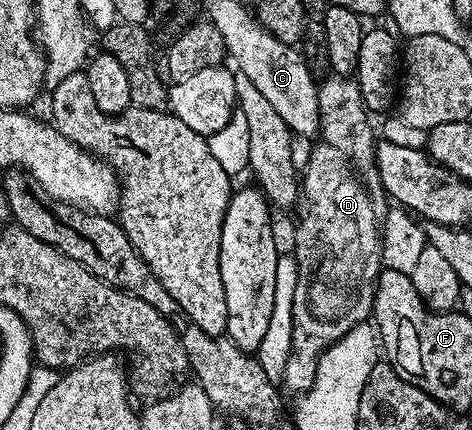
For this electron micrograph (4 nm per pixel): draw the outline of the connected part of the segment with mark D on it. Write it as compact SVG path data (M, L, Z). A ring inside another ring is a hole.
M332 75L331 80L322 81L319 87L320 100L320 128L319 137L314 141L315 149L311 152L311 157L307 160L307 169L301 172L301 208L303 204L303 213L299 216L299 229L295 232L295 249L293 255L295 257L295 265L297 266L297 290L293 290L293 310L291 311L291 356L285 362L285 370L281 377L281 384L284 389L295 392L294 394L302 394L311 389L317 374L317 366L319 365L319 357L338 342L341 338L345 338L345 334L349 334L349 330L353 330L359 324L368 323L372 319L375 311L375 286L379 283L379 273L383 271L383 232L384 224L389 213L389 197L387 191L383 188L381 182L381 174L377 170L377 162L375 161L375 146L377 143L377 132L371 129L369 113L367 107L363 104L363 95L359 89L358 79L348 78L346 76Z

